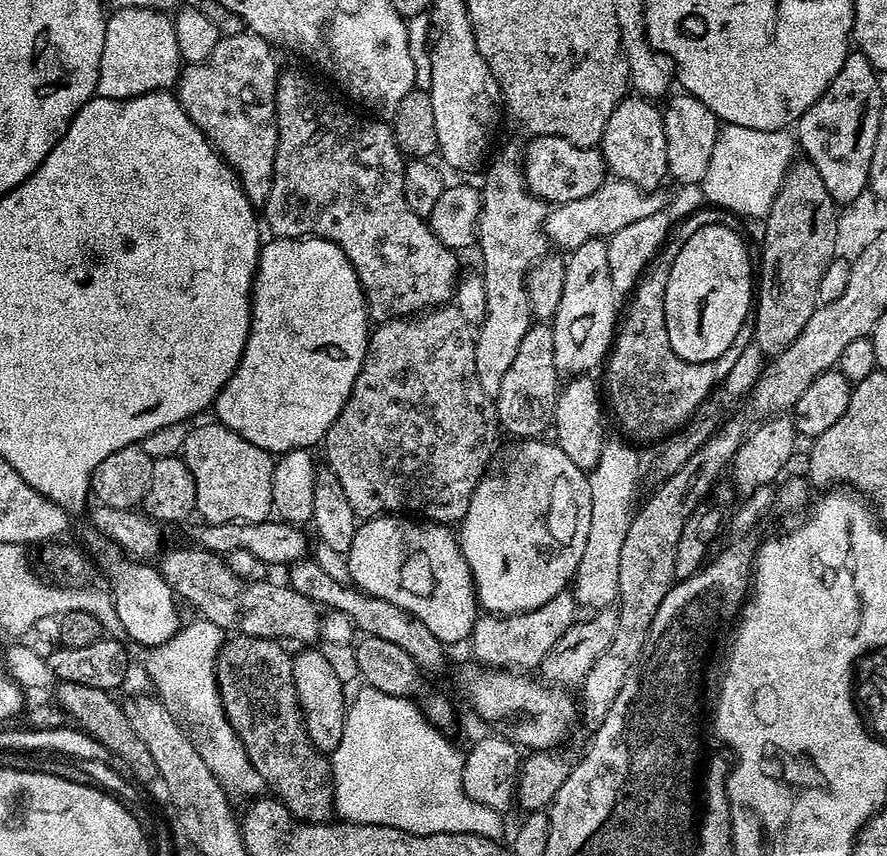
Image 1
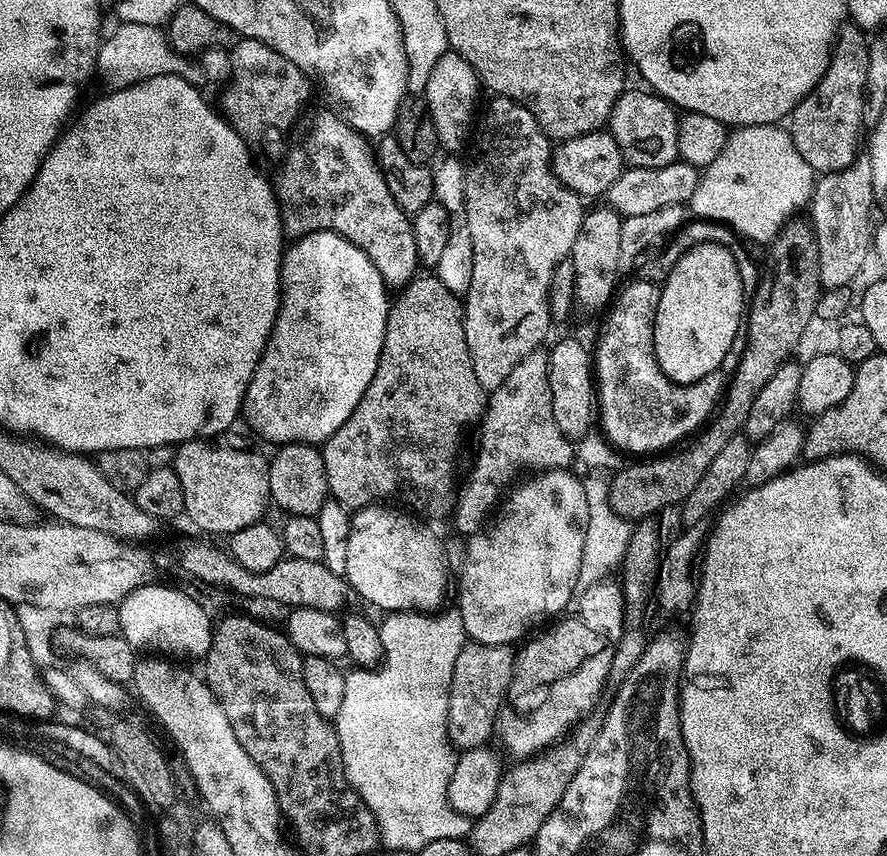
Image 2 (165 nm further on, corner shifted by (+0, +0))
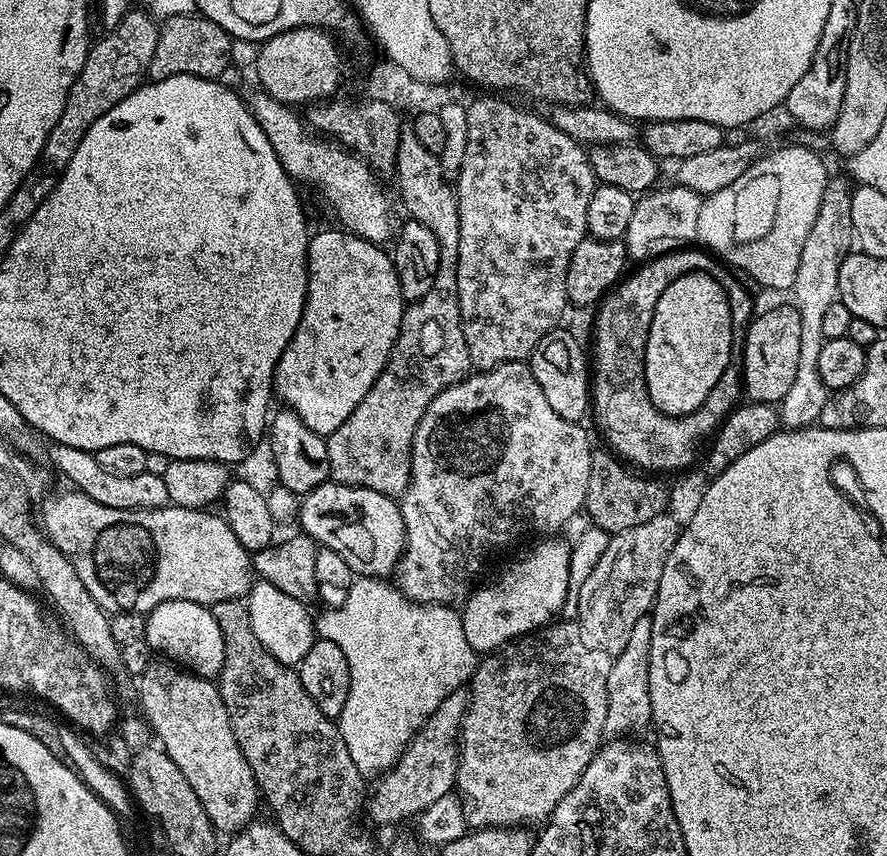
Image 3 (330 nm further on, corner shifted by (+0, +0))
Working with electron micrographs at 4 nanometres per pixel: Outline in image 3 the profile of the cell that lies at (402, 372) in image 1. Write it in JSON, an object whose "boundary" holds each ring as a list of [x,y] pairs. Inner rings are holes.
{"boundary":[[[410,130],[401,131],[400,141],[398,142],[398,158],[396,159],[396,171],[394,178],[400,186],[400,200],[404,203],[404,208],[409,217],[424,223],[437,236],[440,243],[440,265],[437,273],[434,274],[433,286],[422,298],[409,303],[404,309],[404,317],[400,323],[398,330],[398,338],[394,342],[394,346],[388,355],[386,366],[382,370],[382,374],[378,374],[378,378],[374,382],[374,386],[370,386],[370,390],[366,394],[366,398],[362,398],[362,402],[358,402],[358,406],[354,406],[354,414],[350,414],[350,418],[346,418],[346,422],[342,422],[342,426],[338,426],[338,430],[334,430],[328,435],[328,457],[330,458],[330,470],[328,475],[331,483],[345,484],[346,486],[354,486],[355,488],[365,488],[366,490],[378,490],[378,494],[386,494],[393,498],[403,497],[404,492],[408,489],[408,483],[412,477],[412,443],[414,442],[414,434],[418,430],[418,422],[422,422],[422,414],[426,414],[426,410],[430,406],[430,402],[434,402],[434,398],[438,398],[438,394],[442,394],[442,390],[446,390],[450,386],[454,386],[460,380],[464,380],[473,371],[472,359],[470,358],[470,350],[466,350],[466,338],[462,334],[462,326],[460,325],[460,303],[458,302],[458,242],[460,241],[460,215],[458,214],[458,198],[456,197],[455,187],[450,183],[449,177],[440,165],[439,155],[430,150],[426,150],[426,146],[422,146],[422,142],[418,142],[418,138]]]}

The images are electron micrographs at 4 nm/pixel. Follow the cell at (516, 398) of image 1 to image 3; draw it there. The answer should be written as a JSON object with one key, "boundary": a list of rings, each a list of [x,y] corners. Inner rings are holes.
{"boundary":[[[515,360],[499,364],[493,368],[473,371],[464,380],[460,380],[454,386],[442,390],[434,402],[422,414],[422,422],[418,422],[418,430],[414,434],[412,443],[412,477],[408,483],[408,489],[399,501],[402,522],[404,523],[404,555],[400,557],[399,565],[394,573],[395,583],[401,592],[409,600],[415,600],[417,604],[447,604],[459,605],[468,599],[473,591],[472,579],[480,572],[484,559],[495,548],[524,536],[527,532],[540,532],[536,534],[552,534],[555,528],[560,528],[576,511],[584,508],[586,498],[586,486],[590,486],[590,466],[592,465],[592,453],[594,445],[584,429],[583,423],[567,420],[557,414],[550,407],[546,394],[542,394],[542,386],[538,386],[538,378],[534,378],[531,363]]]}

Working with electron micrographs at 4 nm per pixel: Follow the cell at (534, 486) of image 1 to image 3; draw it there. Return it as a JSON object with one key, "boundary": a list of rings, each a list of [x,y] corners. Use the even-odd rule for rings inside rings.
{"boundary":[[[540,538],[536,545],[525,556],[520,556],[505,572],[500,572],[489,584],[475,589],[462,604],[462,630],[466,630],[466,642],[477,654],[495,652],[519,636],[543,628],[553,619],[555,612],[559,613],[564,603],[570,598],[570,554],[569,541],[552,540],[556,538]]]}

